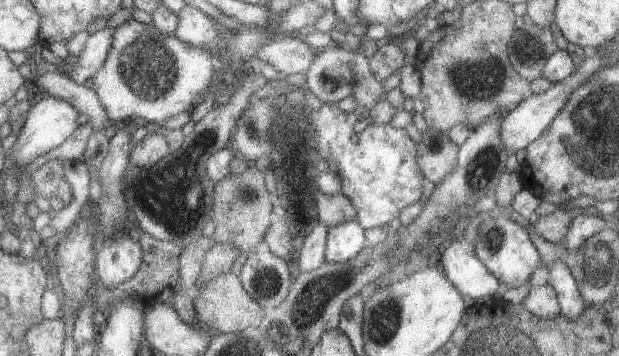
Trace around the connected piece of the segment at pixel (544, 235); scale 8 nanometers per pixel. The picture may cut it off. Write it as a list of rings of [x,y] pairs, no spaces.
[[[559,206],[553,214],[535,218],[533,228],[541,240],[545,240],[549,244],[561,244],[565,240],[565,234],[569,232],[573,216],[575,216],[573,210]]]

